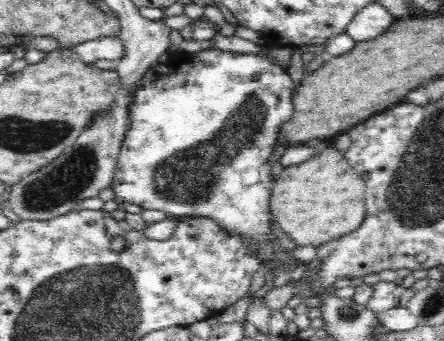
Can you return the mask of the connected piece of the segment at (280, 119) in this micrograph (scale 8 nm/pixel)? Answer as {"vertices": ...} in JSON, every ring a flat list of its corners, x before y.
{"vertices":[[216,48,201,50,195,53,182,51,169,51,169,57,165,62,155,64,148,73,136,83,136,93,134,93,134,103,130,107,130,131,124,135,122,149,118,156,116,169,111,189,116,197,121,198,128,204,140,206,142,210,158,210,172,216,181,218,187,217,208,217,214,222,220,223,224,229,232,230,235,233,247,234,257,245,257,253,260,255,262,269,267,272,269,269,274,271,275,275,283,273,289,265,288,260,292,253,288,253,281,247,281,244,275,241,276,237,271,231,271,224,274,221,273,215,269,210,269,200,272,191,274,179,270,179,271,166,268,159,274,151,274,145,277,145,279,132,284,121,288,121,293,115,292,95,294,81,290,78,287,69,284,69,278,62,272,61,272,56,268,54,252,55,251,53,230,53,220,51]]}

